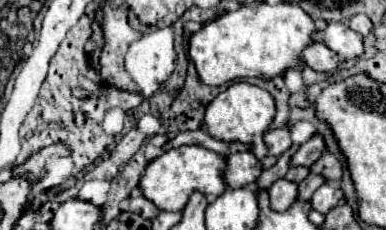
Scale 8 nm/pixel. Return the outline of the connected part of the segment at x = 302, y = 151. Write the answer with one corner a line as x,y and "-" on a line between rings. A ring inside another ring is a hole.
315,134
305,144
301,144
301,148
295,152
295,156
291,158
291,166
307,166
307,168
311,168
321,158
323,152
325,152
325,140
323,140
323,136

